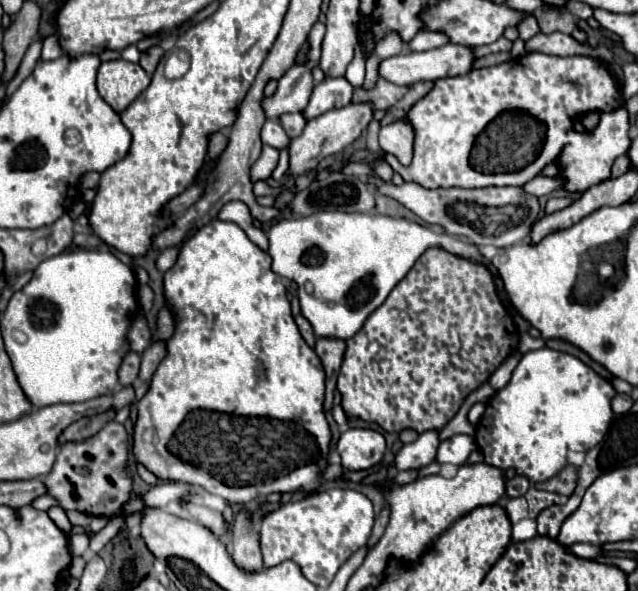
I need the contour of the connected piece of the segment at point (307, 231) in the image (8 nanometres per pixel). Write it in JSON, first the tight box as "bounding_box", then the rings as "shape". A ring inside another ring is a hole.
{"bounding_box":[268,211,491,339],"shape":[[[322,211],[314,213],[310,217],[300,219],[282,219],[268,231],[268,253],[274,261],[274,271],[282,277],[292,277],[294,283],[298,283],[298,297],[302,305],[302,315],[312,323],[318,337],[330,337],[330,339],[350,339],[358,329],[364,325],[366,317],[378,309],[390,291],[398,285],[402,277],[412,269],[416,259],[428,249],[428,247],[442,247],[458,257],[484,263],[490,269],[491,263],[482,257],[480,249],[460,237],[450,235],[438,235],[430,231],[428,227],[422,227],[418,223],[406,221],[406,219],[394,219],[388,215],[368,215],[368,213],[338,213],[338,211]]]}

